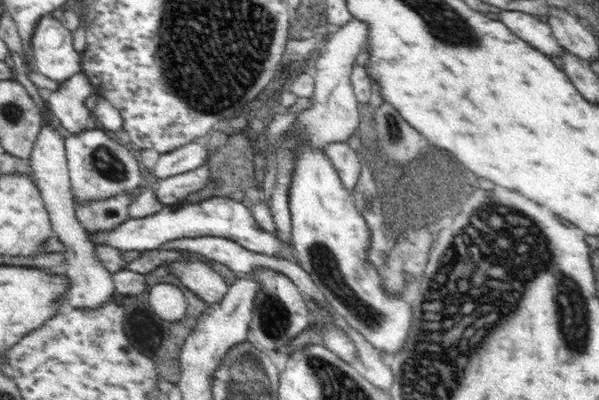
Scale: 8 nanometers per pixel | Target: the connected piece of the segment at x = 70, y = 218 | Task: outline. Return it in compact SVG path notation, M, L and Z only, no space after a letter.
M42 117L40 134L34 140L34 146L28 160L32 167L32 174L35 176L36 186L41 192L46 211L52 223L52 234L57 236L65 246L63 252L63 266L65 275L68 277L68 294L66 300L72 308L98 308L104 306L112 297L115 291L112 273L104 268L101 261L98 261L94 253L95 244L89 239L88 231L82 226L75 213L75 204L70 192L70 175L65 151L65 137L59 131L47 125Z

